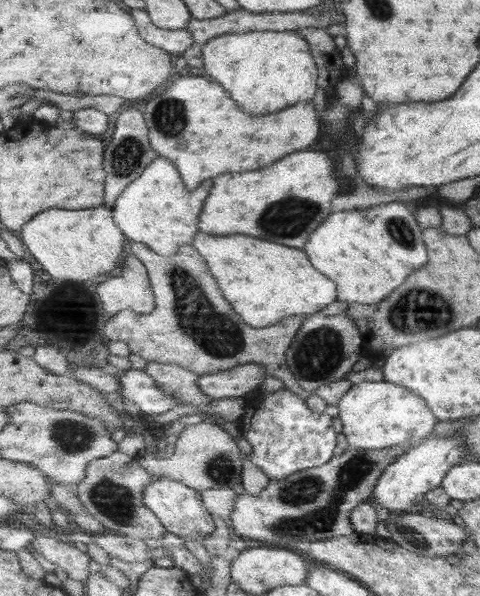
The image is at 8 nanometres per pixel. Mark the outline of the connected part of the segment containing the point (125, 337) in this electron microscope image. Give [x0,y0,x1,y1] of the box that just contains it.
[104,242,311,399]

